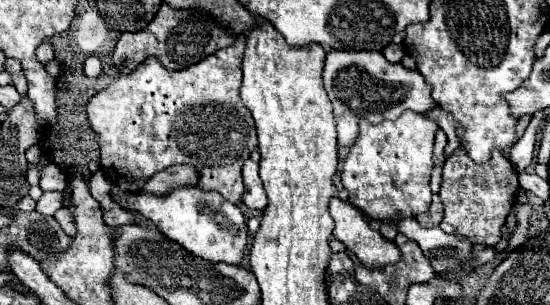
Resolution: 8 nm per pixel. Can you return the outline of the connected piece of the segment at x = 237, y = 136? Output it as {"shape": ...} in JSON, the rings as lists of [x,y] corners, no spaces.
{"shape":[[[238,34],[232,46],[222,48],[184,70],[166,70],[154,56],[148,56],[134,70],[120,72],[106,90],[90,98],[86,112],[98,138],[100,164],[104,168],[102,172],[112,180],[114,186],[136,194],[156,172],[174,164],[190,164],[200,172],[198,186],[202,190],[218,190],[234,204],[242,200],[244,184],[240,170],[242,164],[250,158],[250,152],[258,146],[254,120],[238,94],[242,84],[240,64],[244,56],[244,44],[246,36]]]}

